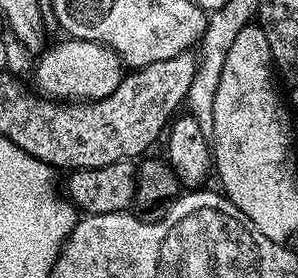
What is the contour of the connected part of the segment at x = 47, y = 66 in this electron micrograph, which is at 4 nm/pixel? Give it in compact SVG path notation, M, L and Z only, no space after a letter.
M64 39L61 45L47 48L39 54L36 65L35 92L41 97L61 103L83 103L106 99L122 83L126 76L126 66L114 50L97 41L77 41Z

